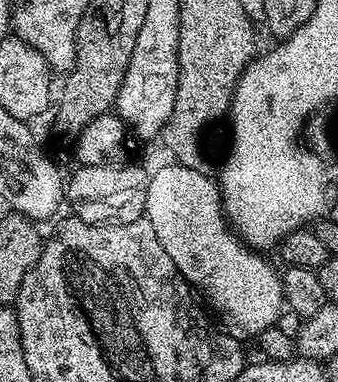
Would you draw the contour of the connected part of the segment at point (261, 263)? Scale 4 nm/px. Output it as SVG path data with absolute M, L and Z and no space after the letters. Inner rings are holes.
M169 166L149 175L146 190L146 206L144 216L154 226L154 234L158 242L162 242L162 250L170 254L174 266L181 276L192 285L193 289L208 295L207 303L220 311L223 327L231 332L237 340L247 341L247 336L256 338L267 327L275 325L280 319L280 308L285 307L284 282L279 271L275 272L259 251L253 250L236 235L233 227L224 215L222 193L217 181L207 176L207 171L186 169L184 166Z

